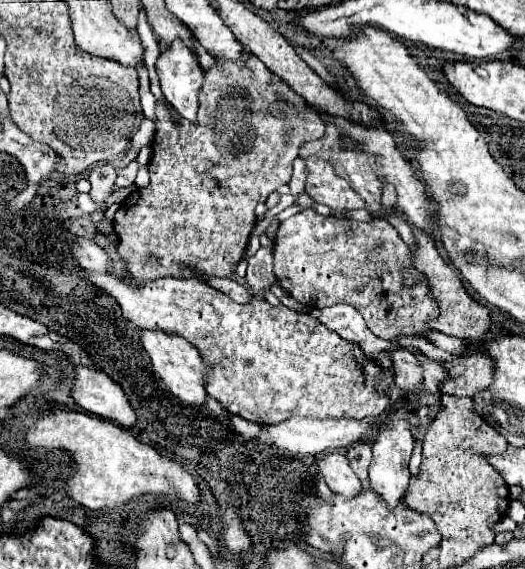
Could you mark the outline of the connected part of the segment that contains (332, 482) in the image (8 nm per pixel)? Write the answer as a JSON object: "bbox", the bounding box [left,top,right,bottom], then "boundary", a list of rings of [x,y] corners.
{"bbox":[317,452,363,496],"boundary":[[[337,452],[325,454],[317,462],[317,468],[319,468],[319,474],[325,478],[327,486],[333,492],[339,492],[343,496],[355,496],[355,492],[359,492],[359,488],[363,486],[355,476],[355,472],[351,470],[345,454],[337,454]]]}

